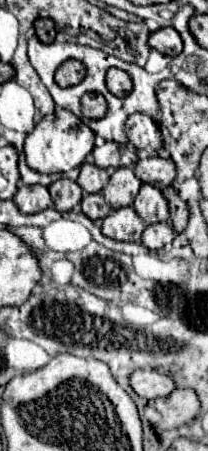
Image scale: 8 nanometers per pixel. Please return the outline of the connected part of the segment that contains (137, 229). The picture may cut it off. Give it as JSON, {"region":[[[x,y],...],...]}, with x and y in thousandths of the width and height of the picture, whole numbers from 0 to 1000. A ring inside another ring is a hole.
{"region":[[[572,461],[543,466],[543,475],[524,475],[495,497],[486,497],[486,514],[543,532],[611,532],[611,537],[668,537],[678,519],[697,510],[697,492],[668,483],[668,475],[630,461]]]}

